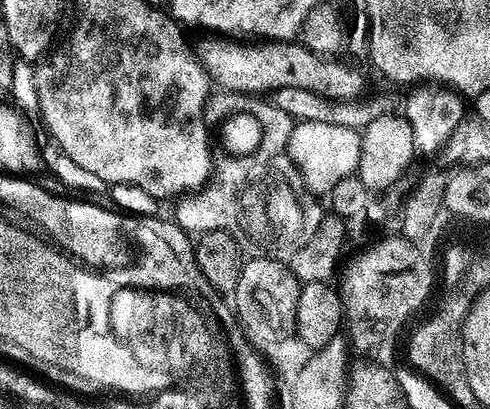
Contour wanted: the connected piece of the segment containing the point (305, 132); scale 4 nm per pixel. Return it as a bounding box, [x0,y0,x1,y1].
[288,120,362,194]

